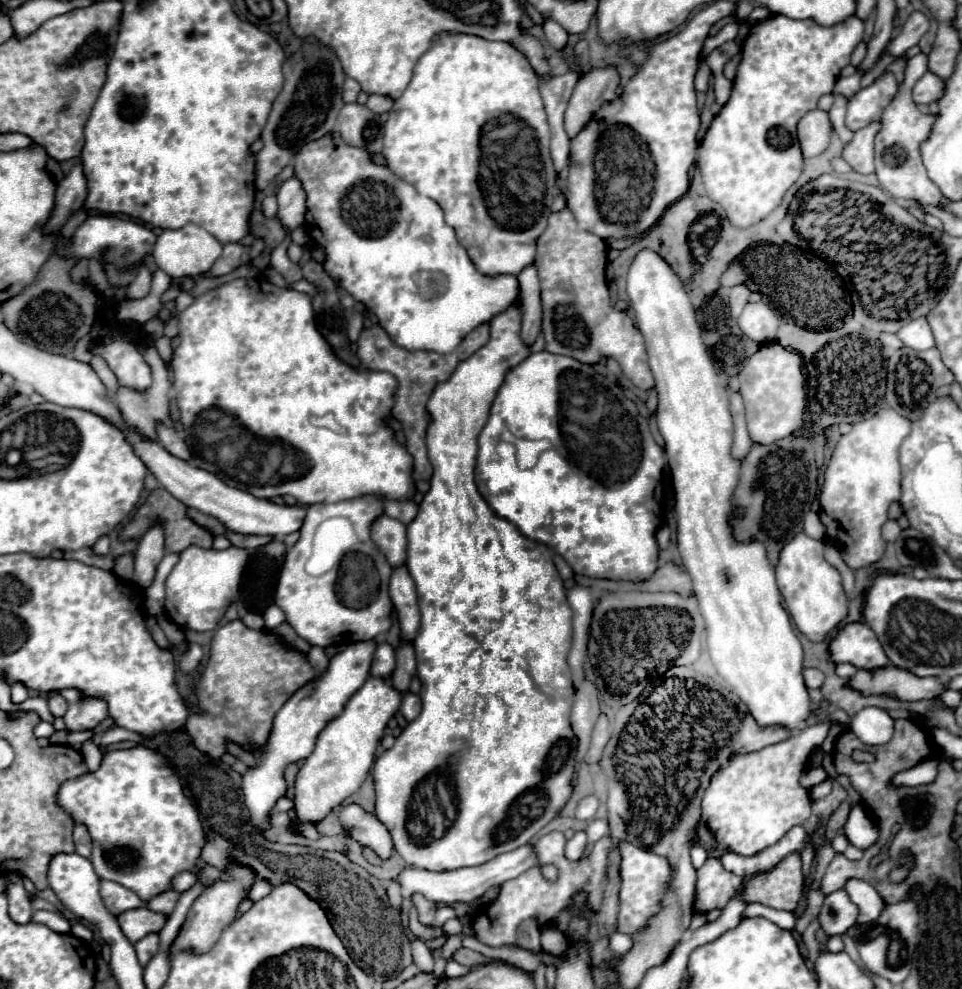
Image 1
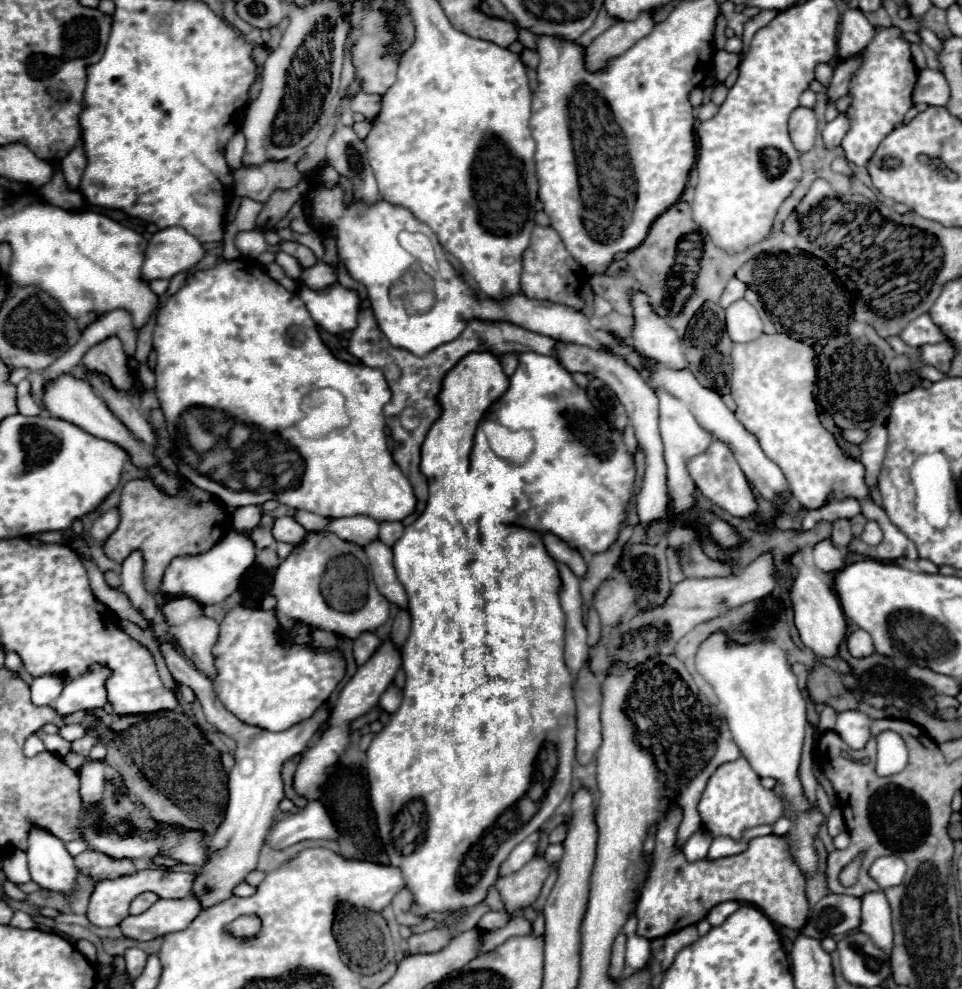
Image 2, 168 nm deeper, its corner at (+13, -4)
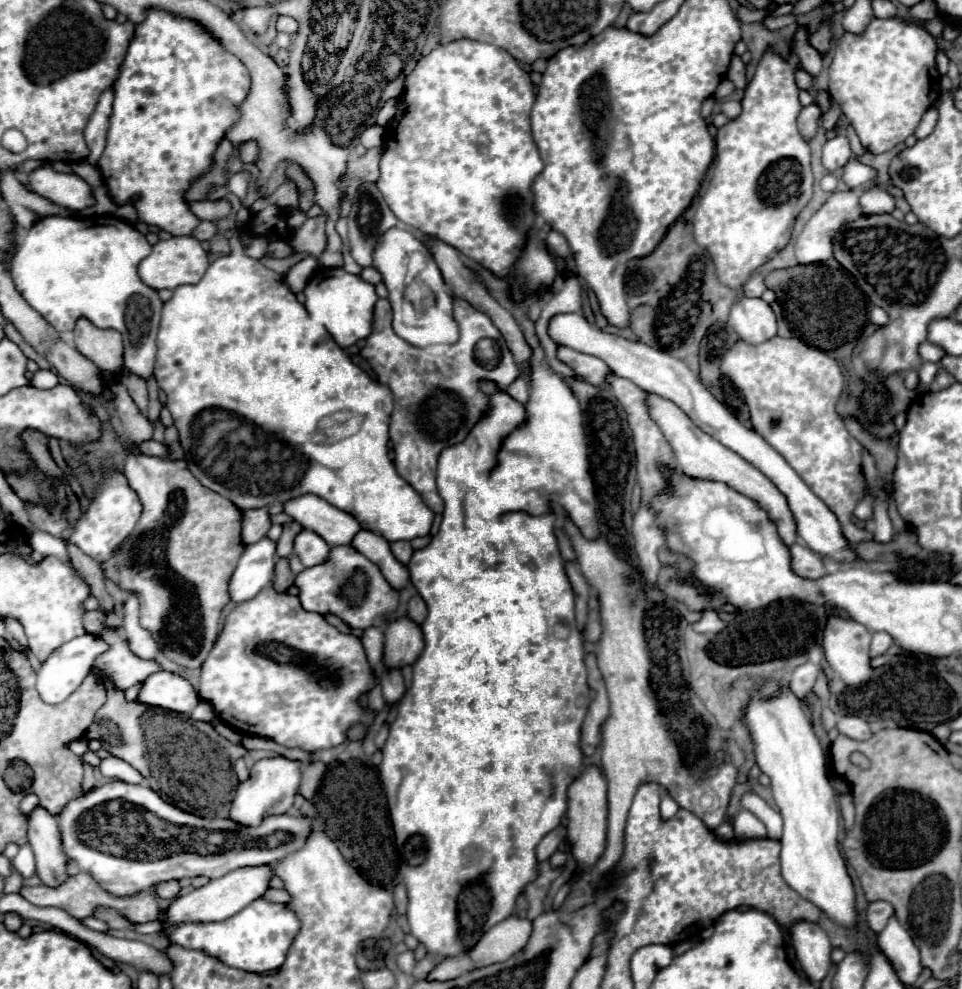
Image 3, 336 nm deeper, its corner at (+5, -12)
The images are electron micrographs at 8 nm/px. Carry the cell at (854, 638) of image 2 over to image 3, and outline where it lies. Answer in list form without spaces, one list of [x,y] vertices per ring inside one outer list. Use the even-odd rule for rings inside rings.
[[[876,632],[874,638],[872,638],[872,644],[870,644],[870,656],[880,656],[884,654],[890,646],[892,646],[892,636],[886,634],[886,632]]]

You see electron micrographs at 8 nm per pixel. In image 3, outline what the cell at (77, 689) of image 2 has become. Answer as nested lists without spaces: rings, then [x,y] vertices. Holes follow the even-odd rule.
[[[104,628],[100,636],[110,646],[94,664],[94,668],[102,672],[102,680],[112,678],[114,684],[118,684],[118,688],[128,690],[136,682],[142,682],[150,674],[162,670],[162,666],[156,660],[138,660],[138,656],[130,652],[124,634],[120,630]]]

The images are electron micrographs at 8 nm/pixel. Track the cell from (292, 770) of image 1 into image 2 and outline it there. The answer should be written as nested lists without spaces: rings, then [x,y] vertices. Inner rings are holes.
[[[288,760],[288,762],[284,762],[284,766],[282,766],[282,780],[284,780],[284,794],[286,794],[286,798],[290,798],[296,806],[300,806],[300,808],[304,808],[306,806],[306,800],[302,800],[302,798],[298,798],[296,796],[296,792],[292,790],[292,776],[294,776],[294,768],[296,768],[296,760]]]

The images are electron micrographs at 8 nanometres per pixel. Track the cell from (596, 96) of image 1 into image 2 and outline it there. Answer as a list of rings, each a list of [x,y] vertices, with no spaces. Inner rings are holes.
[[[648,12],[640,14],[634,22],[616,20],[612,28],[600,34],[586,50],[584,50],[584,68],[588,72],[600,72],[608,66],[608,62],[616,56],[622,56],[630,46],[634,46],[640,38],[648,36],[654,28],[652,16]]]

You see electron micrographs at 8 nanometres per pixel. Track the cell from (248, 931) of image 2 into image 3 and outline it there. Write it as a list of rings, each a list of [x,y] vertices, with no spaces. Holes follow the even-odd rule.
[[[258,898],[248,904],[238,914],[222,920],[222,922],[182,922],[170,928],[168,940],[170,944],[178,944],[190,950],[202,950],[208,956],[218,958],[226,966],[244,970],[244,972],[270,972],[284,964],[286,954],[300,930],[300,920],[290,910],[288,904],[268,902],[266,898]]]

